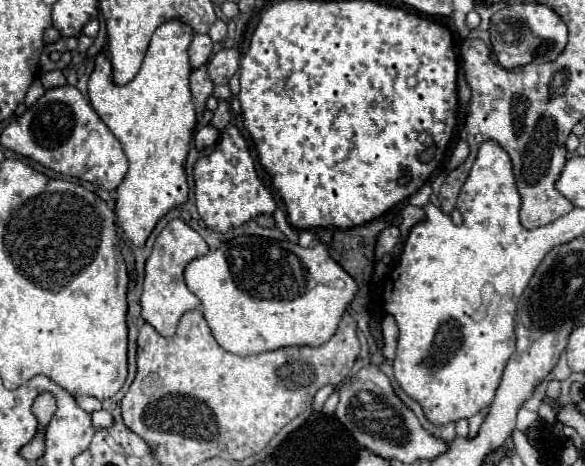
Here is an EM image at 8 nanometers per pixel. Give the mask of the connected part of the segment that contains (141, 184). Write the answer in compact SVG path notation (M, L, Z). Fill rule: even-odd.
M177 19L165 21L163 25L157 27L157 31L151 37L147 55L143 59L143 65L139 73L135 75L133 81L127 85L115 85L111 79L111 63L105 53L101 53L95 61L95 71L89 79L89 101L97 115L105 121L105 125L111 129L111 133L121 141L123 153L129 161L129 169L117 187L117 203L115 203L115 213L117 213L117 223L129 237L129 241L135 247L143 247L151 231L155 229L157 221L167 215L171 209L183 205L189 197L189 185L187 185L187 175L185 175L185 159L191 147L193 131L197 125L197 113L193 107L191 91L189 91L189 75L191 75L191 65L187 57L189 43L193 39L193 29Z

